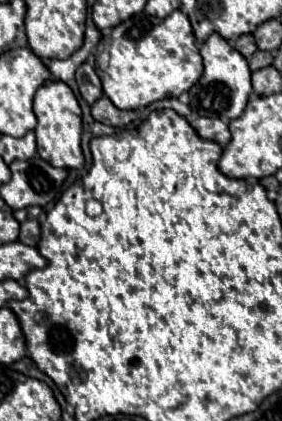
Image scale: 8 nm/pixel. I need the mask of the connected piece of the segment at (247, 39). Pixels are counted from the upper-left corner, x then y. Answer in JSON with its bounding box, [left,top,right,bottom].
[232,35,258,59]

